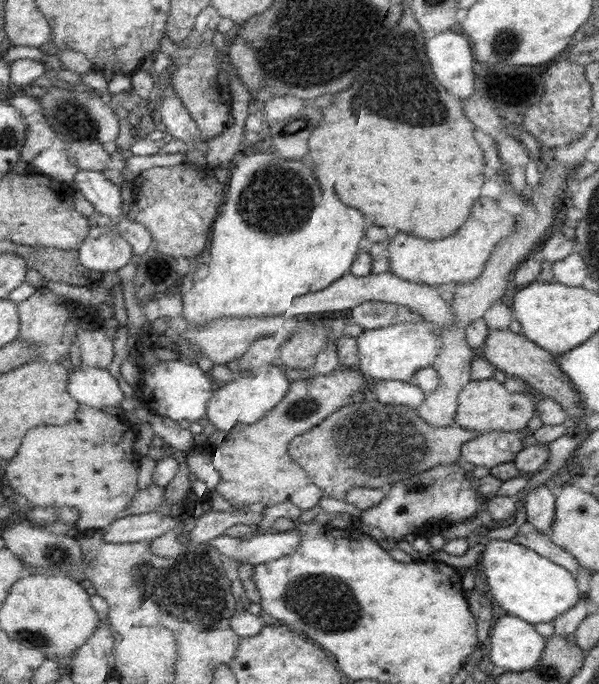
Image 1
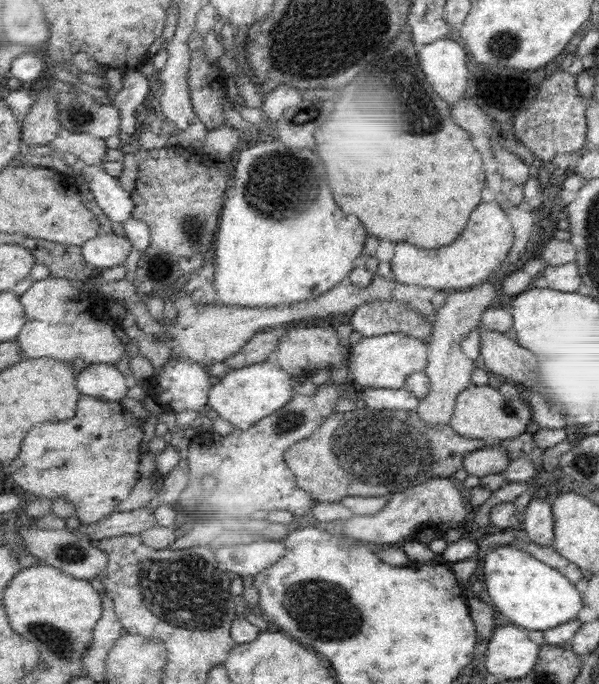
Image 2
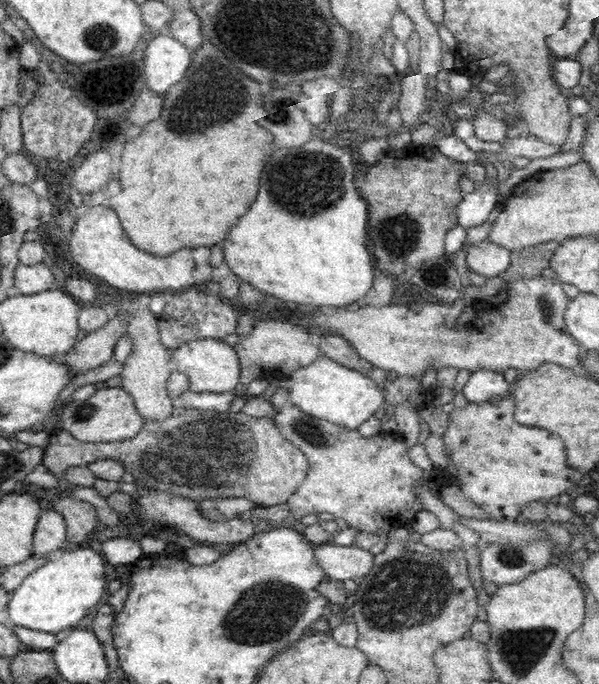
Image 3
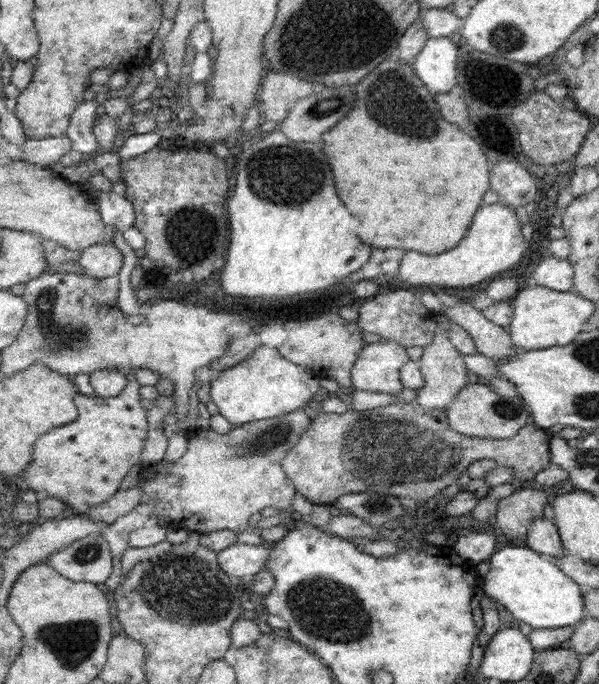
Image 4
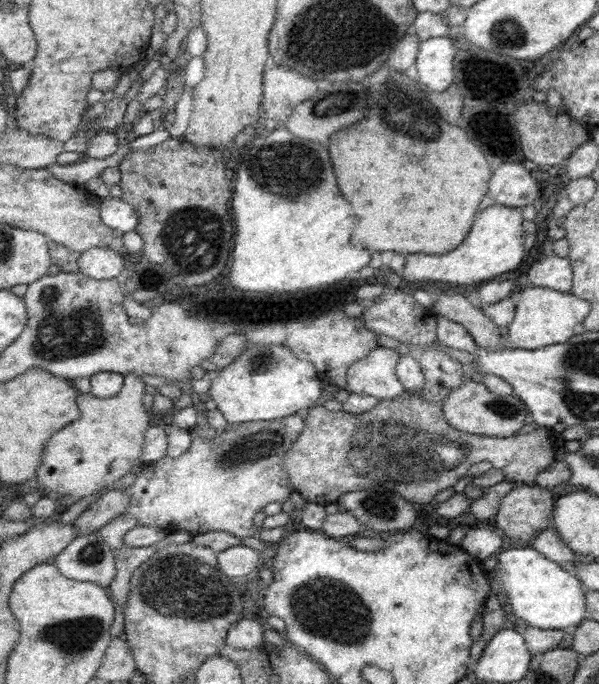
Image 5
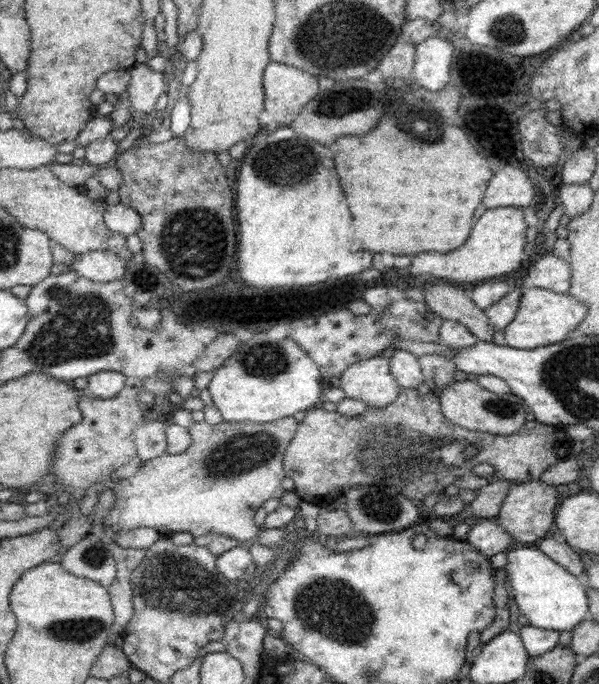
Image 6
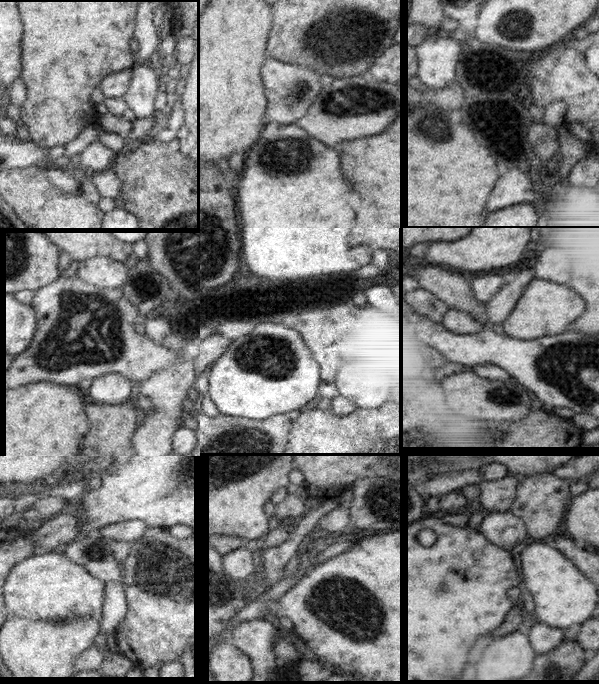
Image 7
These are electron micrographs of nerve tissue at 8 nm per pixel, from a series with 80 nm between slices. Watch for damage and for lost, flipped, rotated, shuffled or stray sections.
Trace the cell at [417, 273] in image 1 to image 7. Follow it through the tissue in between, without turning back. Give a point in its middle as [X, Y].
[498, 241]

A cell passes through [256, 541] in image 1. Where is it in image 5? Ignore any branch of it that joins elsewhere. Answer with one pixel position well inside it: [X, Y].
[238, 561]

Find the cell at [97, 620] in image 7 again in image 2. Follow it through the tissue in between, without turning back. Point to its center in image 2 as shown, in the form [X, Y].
[57, 612]

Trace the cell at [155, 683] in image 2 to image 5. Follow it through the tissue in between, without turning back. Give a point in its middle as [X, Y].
[119, 664]

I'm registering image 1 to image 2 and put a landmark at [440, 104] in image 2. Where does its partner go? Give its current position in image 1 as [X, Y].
[443, 97]

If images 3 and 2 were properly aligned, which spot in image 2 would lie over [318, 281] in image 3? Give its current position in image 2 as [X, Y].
[272, 278]

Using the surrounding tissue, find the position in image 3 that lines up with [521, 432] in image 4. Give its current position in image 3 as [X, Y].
[69, 435]

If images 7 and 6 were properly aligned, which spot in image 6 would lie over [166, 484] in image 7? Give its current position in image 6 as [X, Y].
[172, 492]

